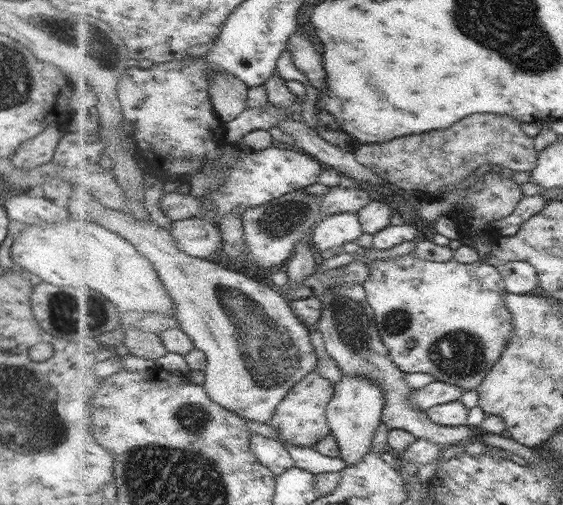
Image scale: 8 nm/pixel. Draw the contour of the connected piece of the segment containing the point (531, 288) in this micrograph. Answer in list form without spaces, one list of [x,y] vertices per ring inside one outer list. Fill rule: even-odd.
[[[523,260],[511,261],[498,269],[504,273],[509,292],[526,297],[539,292],[538,274],[532,264]]]

